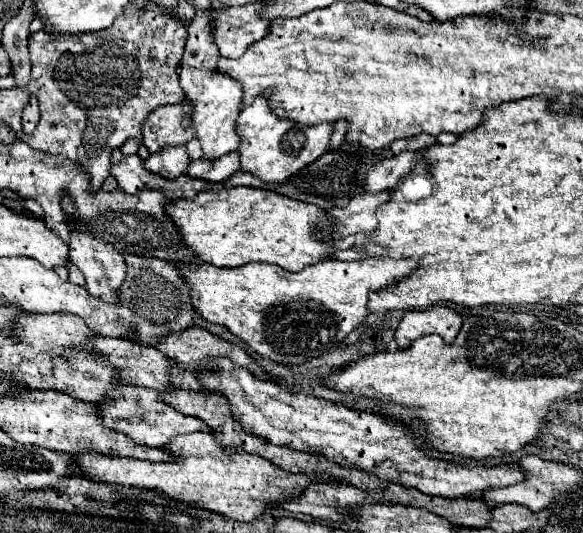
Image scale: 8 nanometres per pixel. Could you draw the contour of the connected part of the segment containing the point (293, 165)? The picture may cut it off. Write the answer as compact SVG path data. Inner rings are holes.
M263 97L255 99L249 107L245 107L237 117L237 133L241 137L239 157L241 171L249 171L269 185L285 185L293 175L311 165L329 149L329 137L333 133L331 123L307 127L299 123L291 123L289 119L275 119L267 101Z

